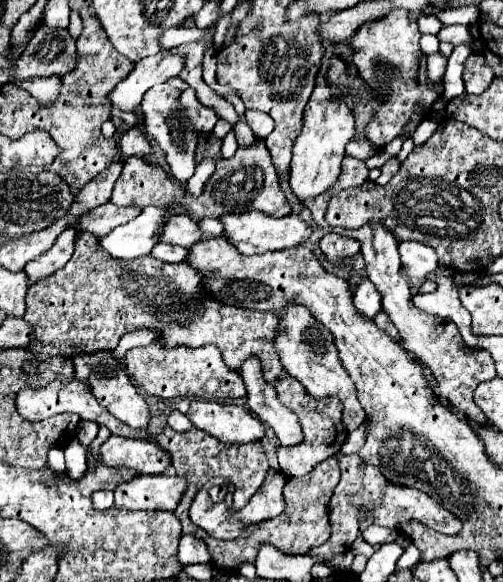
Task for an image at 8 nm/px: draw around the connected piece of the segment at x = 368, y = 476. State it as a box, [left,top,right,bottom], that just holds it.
[306,453,462,561]

